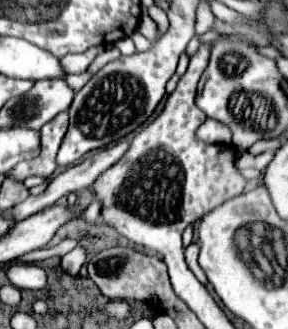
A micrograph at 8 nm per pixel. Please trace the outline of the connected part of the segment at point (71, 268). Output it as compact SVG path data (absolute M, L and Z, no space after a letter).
M78 246L78 248L74 248L72 252L68 252L66 256L62 256L60 266L62 266L62 270L64 270L66 274L70 274L70 276L78 276L78 272L80 272L84 260L86 260L86 252L84 252L84 248Z

